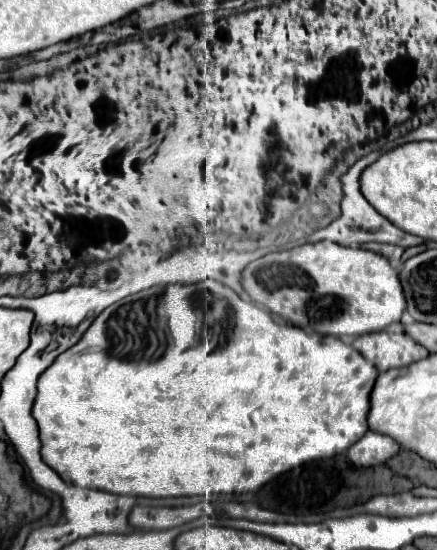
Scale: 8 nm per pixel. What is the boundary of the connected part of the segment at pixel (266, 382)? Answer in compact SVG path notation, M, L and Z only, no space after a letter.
M217 281L217 289L211 290L211 294L214 295L214 301L216 301L216 303L214 303L214 305L216 305L216 311L202 311L200 317L198 317L198 321L200 321L198 327L194 327L194 325L184 327L184 333L186 333L186 337L190 339L190 345L188 345L188 349L180 349L180 361L178 361L178 357L172 357L172 355L170 355L170 345L166 345L166 327L162 325L162 311L160 311L160 305L158 305L158 309L156 309L154 327L152 327L152 323L148 323L148 303L158 303L158 299L166 299L166 293L168 293L168 289L164 287L164 289L160 291L160 295L152 301L152 299L146 299L144 293L140 291L140 293L136 293L136 295L130 295L130 297L126 297L126 299L122 299L122 301L110 305L108 309L104 309L104 313L102 313L98 319L94 319L94 323L88 327L88 331L82 335L82 339L80 339L74 347L70 347L66 353L62 353L62 355L54 361L54 365L50 365L50 369L46 369L46 373L42 373L42 377L38 379L38 393L36 393L36 399L34 399L32 417L36 419L38 429L40 429L40 443L42 443L40 455L42 455L44 463L50 465L66 483L70 483L70 485L74 485L74 487L88 487L88 489L96 489L96 491L114 493L114 495L136 495L136 497L182 497L182 495L212 495L212 493L246 493L246 491L256 491L256 489L260 489L260 487L262 487L264 483L268 483L270 479L274 479L274 477L278 477L280 473L286 473L286 471L290 471L290 469L294 469L294 467L298 467L298 465L302 465L302 463L318 461L318 459L330 459L330 457L334 457L334 455L342 455L350 445L354 445L354 443L368 431L368 427L366 427L366 413L368 413L368 407L370 407L370 405L368 405L368 395L370 395L370 389L372 389L372 385L374 385L374 379L376 379L378 371L374 369L374 365L370 365L370 363L352 347L352 343L354 343L356 337L321 335L314 333L314 331L302 331L300 327L292 327L292 325L285 319L282 319L280 315L274 315L274 313L270 313L268 309L256 305L256 303L248 297L248 294L244 292L244 289L241 294L237 294L230 288L226 289L220 281Z

